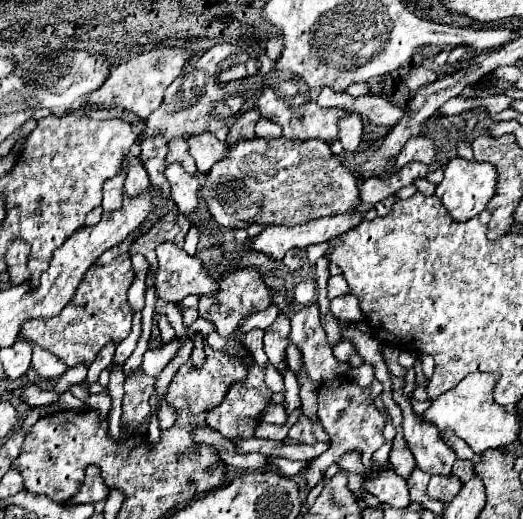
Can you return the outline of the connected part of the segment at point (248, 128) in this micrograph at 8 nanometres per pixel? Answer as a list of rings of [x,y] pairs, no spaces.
[[[246,111],[242,117],[236,119],[236,123],[228,131],[228,145],[234,145],[238,139],[254,139],[254,125],[260,119],[258,111]]]

